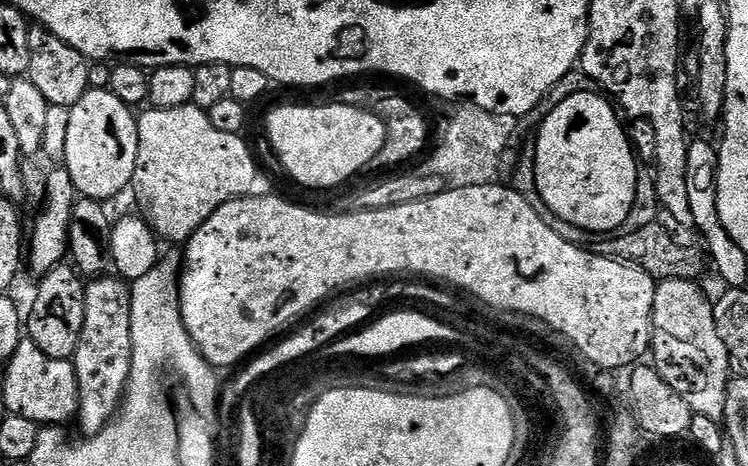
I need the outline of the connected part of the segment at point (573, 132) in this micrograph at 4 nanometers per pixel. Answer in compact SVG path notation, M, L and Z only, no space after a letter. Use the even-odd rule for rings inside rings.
M579 92L554 106L554 110L538 124L540 133L536 136L534 159L537 189L546 206L566 222L573 223L577 230L585 228L588 232L615 233L634 204L638 156L632 153L632 144L628 141L615 111L617 112L617 109L603 95L596 92Z

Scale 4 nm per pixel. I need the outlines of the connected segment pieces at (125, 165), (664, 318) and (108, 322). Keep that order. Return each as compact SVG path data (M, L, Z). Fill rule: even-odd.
M92 88L70 110L62 164L68 168L77 193L89 200L108 202L132 183L138 158L137 117L120 98L107 88Z
M693 279L659 281L652 311L653 367L676 393L685 396L695 415L702 414L719 421L723 419L731 364L724 341L720 339L713 314L713 301Z
M112 274L89 279L84 289L84 305L86 306L86 314L82 318L82 338L78 338L78 350L72 355L71 361L78 378L78 398L80 399L75 419L80 420L80 428L84 431L81 433L85 437L89 437L101 432L112 421L112 417L116 415L120 407L124 387L130 378L130 366L132 365L131 287L123 279Z

